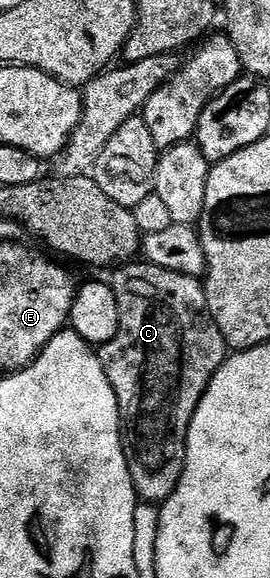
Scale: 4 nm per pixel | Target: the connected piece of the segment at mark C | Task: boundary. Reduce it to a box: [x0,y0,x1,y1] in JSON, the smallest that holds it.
[99,260,227,504]

